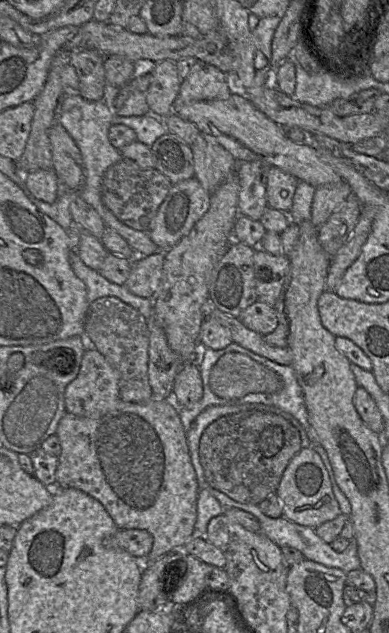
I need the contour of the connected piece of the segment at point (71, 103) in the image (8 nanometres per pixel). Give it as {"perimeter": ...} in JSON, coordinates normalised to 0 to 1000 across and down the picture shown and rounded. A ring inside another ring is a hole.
{"perimeter":[[[175,145],[162,160],[152,194],[195,226],[213,253],[219,286],[201,302],[203,310],[234,324],[265,348],[270,359],[298,365],[347,397],[352,406],[378,406],[414,398],[414,393],[391,381],[380,367],[352,365],[329,359],[265,322],[262,288],[275,267],[314,251],[308,237],[288,231],[278,218],[280,202],[290,197],[296,177],[267,158],[226,160],[201,145]]]}

